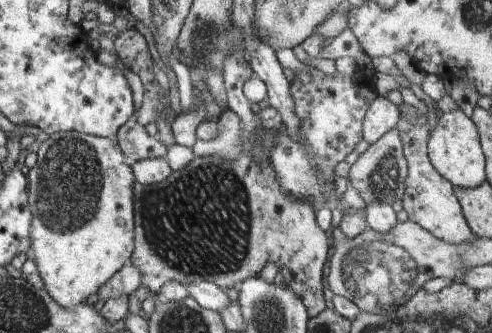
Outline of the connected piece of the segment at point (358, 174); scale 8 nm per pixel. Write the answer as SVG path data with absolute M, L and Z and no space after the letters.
M395 127L382 135L379 141L369 144L368 149L350 167L348 183L359 191L367 206L374 201L393 205L395 201L403 197L407 176L408 163L404 154L402 137Z

